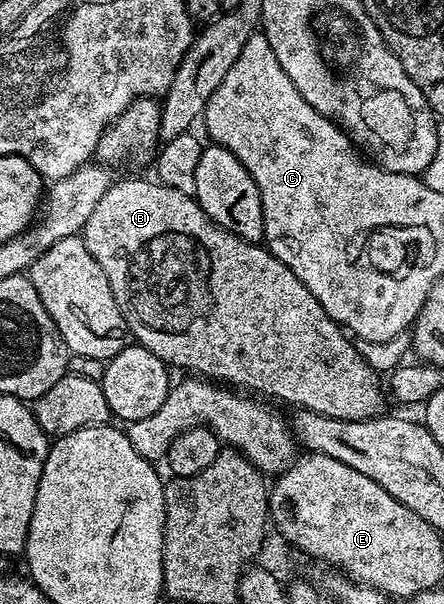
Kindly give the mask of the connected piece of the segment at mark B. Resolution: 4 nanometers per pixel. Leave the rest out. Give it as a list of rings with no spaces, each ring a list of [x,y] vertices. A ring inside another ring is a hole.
[[[127,178],[124,182],[112,181],[105,196],[97,200],[97,208],[93,208],[89,220],[83,225],[81,237],[85,248],[89,248],[89,256],[93,256],[97,264],[101,264],[101,272],[105,272],[109,280],[109,288],[113,288],[113,300],[117,300],[117,308],[125,320],[130,337],[138,345],[149,348],[149,352],[153,352],[153,356],[166,362],[168,367],[180,366],[181,369],[187,370],[183,372],[190,372],[207,380],[220,378],[215,380],[231,388],[248,386],[249,389],[256,390],[256,392],[251,391],[256,395],[266,396],[268,399],[280,398],[281,401],[288,402],[291,408],[321,412],[321,416],[329,416],[337,420],[360,422],[366,418],[376,417],[382,411],[379,409],[383,406],[385,390],[384,387],[383,390],[379,387],[380,375],[362,358],[354,341],[348,337],[343,327],[337,325],[327,315],[325,308],[321,308],[321,304],[317,304],[317,296],[313,296],[313,292],[309,292],[309,288],[305,288],[305,284],[301,284],[301,280],[297,280],[295,273],[285,264],[281,264],[281,260],[277,260],[277,256],[273,256],[266,245],[247,242],[228,230],[222,230],[217,223],[209,221],[207,213],[199,207],[199,203],[192,195],[172,186],[164,186],[158,180],[146,182],[143,178]]]

